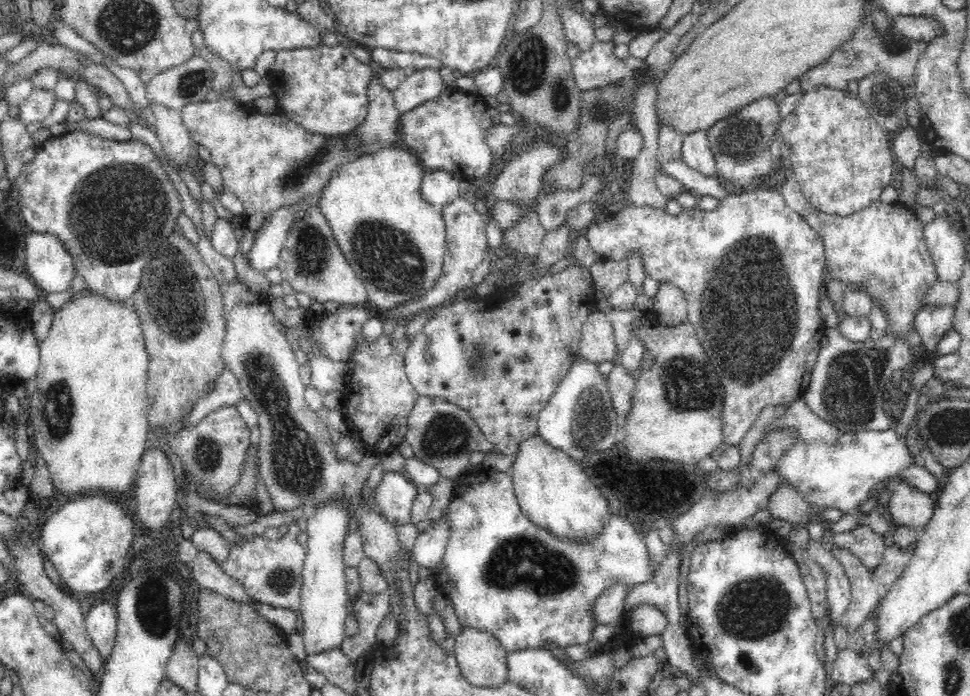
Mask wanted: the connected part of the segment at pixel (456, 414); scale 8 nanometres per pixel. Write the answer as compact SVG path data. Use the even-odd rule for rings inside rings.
M420 395L410 411L407 424L405 441L413 449L414 458L434 466L442 478L455 481L466 474L470 468L469 459L473 452L486 454L497 452L468 411L440 397Z

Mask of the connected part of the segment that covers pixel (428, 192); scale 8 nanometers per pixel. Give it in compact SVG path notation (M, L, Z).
M426 170L421 182L422 196L428 203L442 208L460 196L461 180L460 173Z

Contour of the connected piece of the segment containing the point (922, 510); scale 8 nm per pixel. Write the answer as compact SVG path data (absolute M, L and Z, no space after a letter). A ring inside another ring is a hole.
M890 479L885 488L892 491L888 512L896 525L923 530L934 516L936 499L900 479Z

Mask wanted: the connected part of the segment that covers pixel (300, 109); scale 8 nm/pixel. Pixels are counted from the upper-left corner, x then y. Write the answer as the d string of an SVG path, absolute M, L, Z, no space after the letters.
M344 40L333 46L284 49L277 52L273 68L278 74L275 97L292 122L313 134L338 138L365 121L373 69L377 70L371 63L358 60Z

